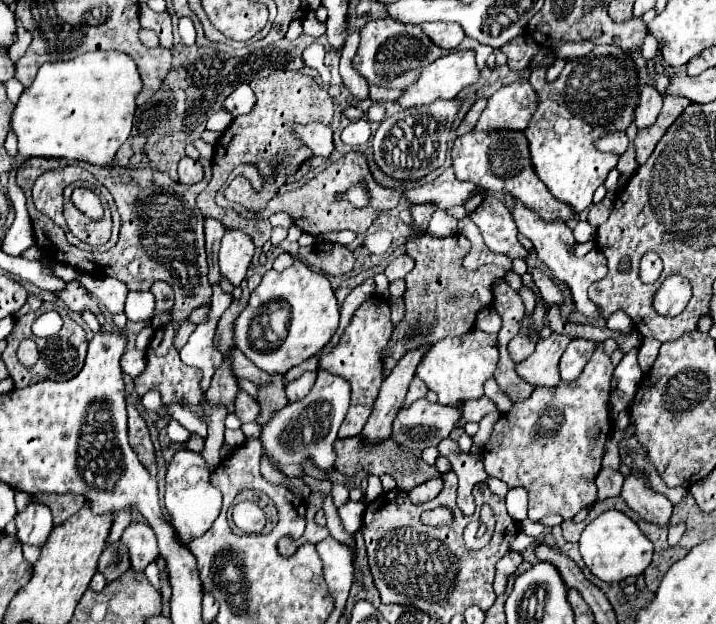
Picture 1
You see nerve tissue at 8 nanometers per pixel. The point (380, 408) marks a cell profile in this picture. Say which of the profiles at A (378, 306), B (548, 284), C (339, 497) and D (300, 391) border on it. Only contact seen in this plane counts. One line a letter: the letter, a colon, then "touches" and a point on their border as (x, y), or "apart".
A: touches (378, 391)
B: apart
C: apart
D: apart

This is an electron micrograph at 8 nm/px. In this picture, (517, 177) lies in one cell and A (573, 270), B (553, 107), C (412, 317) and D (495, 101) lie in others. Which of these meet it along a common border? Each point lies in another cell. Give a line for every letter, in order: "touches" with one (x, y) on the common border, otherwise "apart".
A: touches (536, 211)
B: touches (542, 180)
C: apart
D: touches (497, 130)

